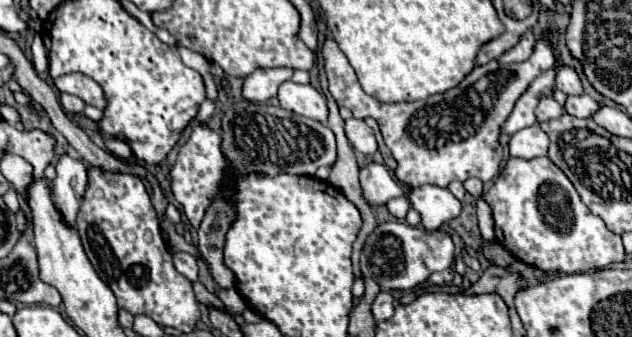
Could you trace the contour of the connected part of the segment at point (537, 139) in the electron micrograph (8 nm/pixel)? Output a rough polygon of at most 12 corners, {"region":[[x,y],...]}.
{"region":[[539,124],[515,132],[511,156],[547,156],[549,138]]}

